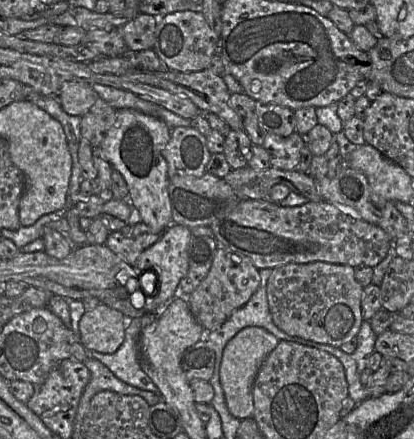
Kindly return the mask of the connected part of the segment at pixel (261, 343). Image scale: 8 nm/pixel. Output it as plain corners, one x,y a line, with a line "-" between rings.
250,326
242,329
226,344
220,365
220,382
228,410
234,417
240,420
253,417
252,387
256,374
279,342
280,340
266,329

